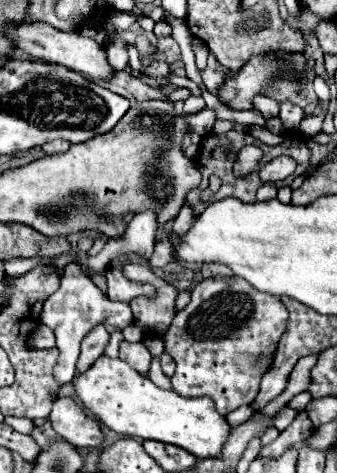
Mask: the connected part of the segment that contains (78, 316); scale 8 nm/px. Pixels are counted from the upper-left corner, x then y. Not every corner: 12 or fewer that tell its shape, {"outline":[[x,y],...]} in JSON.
{"outline":[[69,262],[41,312],[57,338],[53,370],[73,380],[81,340],[97,326],[133,322],[77,262]]}

